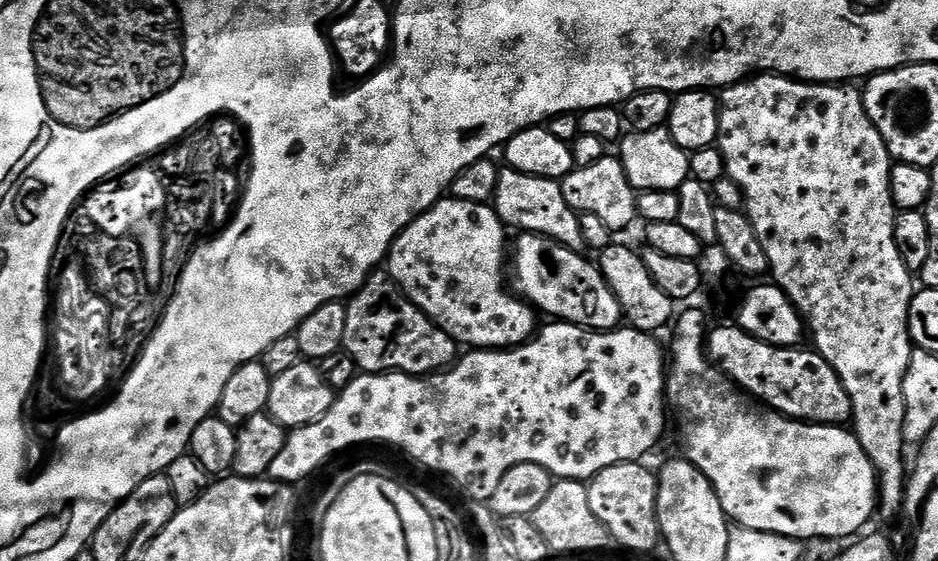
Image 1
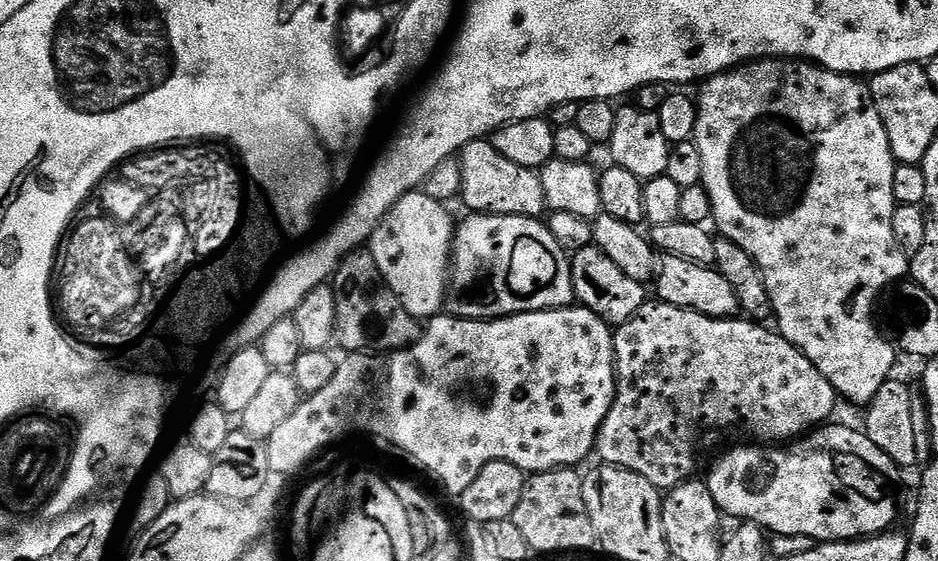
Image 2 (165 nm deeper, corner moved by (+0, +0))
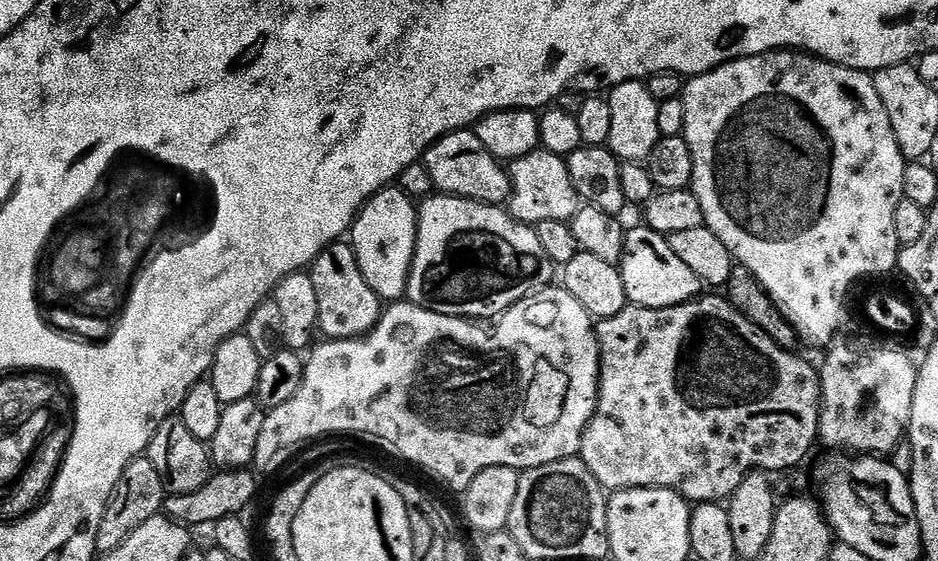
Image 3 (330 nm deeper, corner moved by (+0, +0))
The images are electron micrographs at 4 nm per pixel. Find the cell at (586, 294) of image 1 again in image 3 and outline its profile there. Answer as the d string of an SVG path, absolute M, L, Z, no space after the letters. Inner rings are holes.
M432 194L424 205L419 205L416 253L406 293L407 299L413 304L434 310L438 314L488 322L510 310L510 306L518 301L549 287L553 283L552 271L552 259L546 254L546 250L542 250L542 242L538 242L535 227L513 220L503 207L443 194Z

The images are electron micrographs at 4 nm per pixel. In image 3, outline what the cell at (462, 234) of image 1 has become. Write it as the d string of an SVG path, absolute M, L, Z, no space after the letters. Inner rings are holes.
M389 186L372 196L352 223L352 253L356 255L365 282L371 285L381 301L400 302L405 299L416 253L417 219L418 208L413 197L407 196L398 186Z

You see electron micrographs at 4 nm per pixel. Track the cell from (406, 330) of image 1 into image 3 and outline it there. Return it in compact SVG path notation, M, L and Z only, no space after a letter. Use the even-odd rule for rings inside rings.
M348 242L329 244L327 250L310 266L314 290L318 293L315 308L320 319L319 331L330 340L354 340L368 335L380 320L382 301L365 282L362 270Z

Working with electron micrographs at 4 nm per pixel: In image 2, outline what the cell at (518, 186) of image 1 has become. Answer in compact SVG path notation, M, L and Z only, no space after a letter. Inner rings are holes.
M491 139L475 140L466 145L458 154L462 166L462 186L459 199L472 214L486 216L530 216L545 215L548 203L542 190L539 171L518 166L510 158L502 158Z

